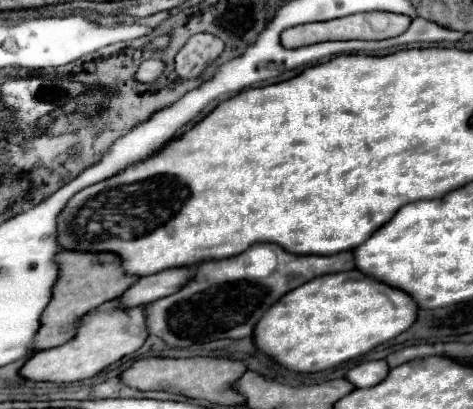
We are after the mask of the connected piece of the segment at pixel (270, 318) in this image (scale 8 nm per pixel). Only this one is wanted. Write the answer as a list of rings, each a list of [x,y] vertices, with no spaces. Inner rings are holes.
[[[358,271],[322,275],[288,291],[252,331],[258,351],[294,373],[318,373],[356,359],[376,345],[406,331],[416,319],[414,301],[388,285],[374,283]]]

